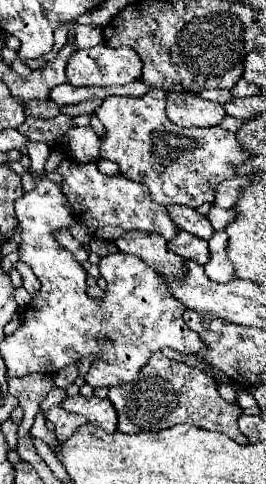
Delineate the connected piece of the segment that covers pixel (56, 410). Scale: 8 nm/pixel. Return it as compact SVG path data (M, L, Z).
M59 405L51 407L49 411L45 411L45 419L49 419L55 425L55 435L57 435L57 441L61 441L61 443L67 441L81 425L87 423L85 417L75 415L75 413L67 413Z

